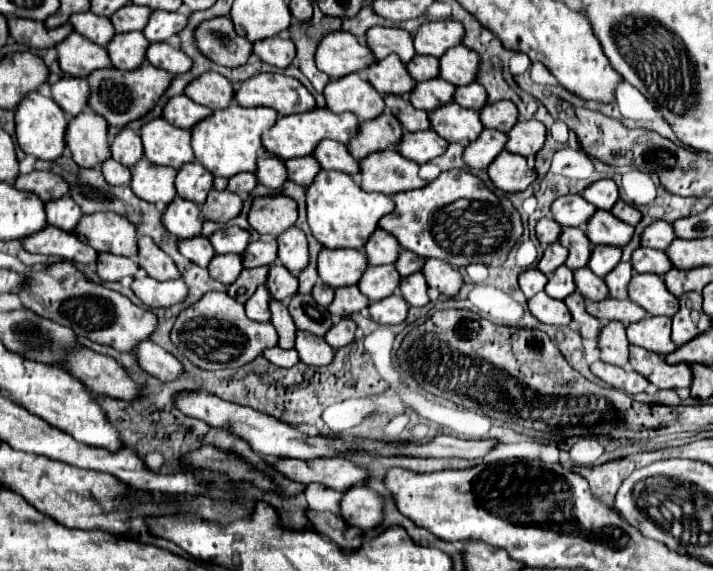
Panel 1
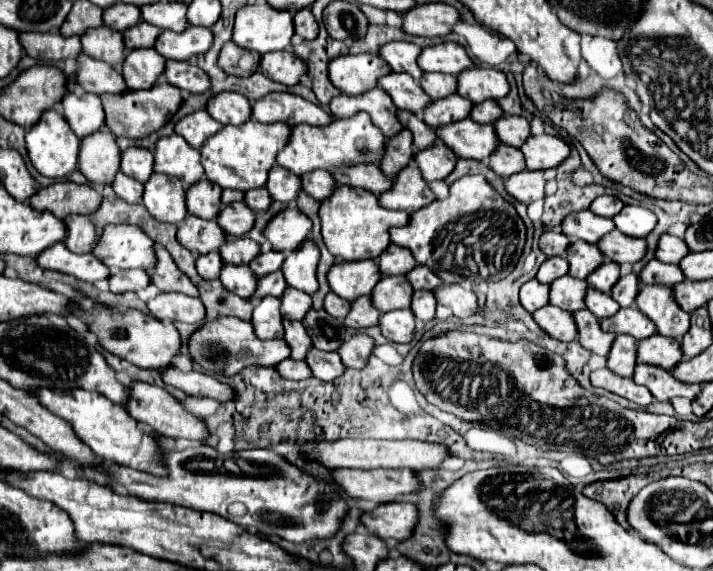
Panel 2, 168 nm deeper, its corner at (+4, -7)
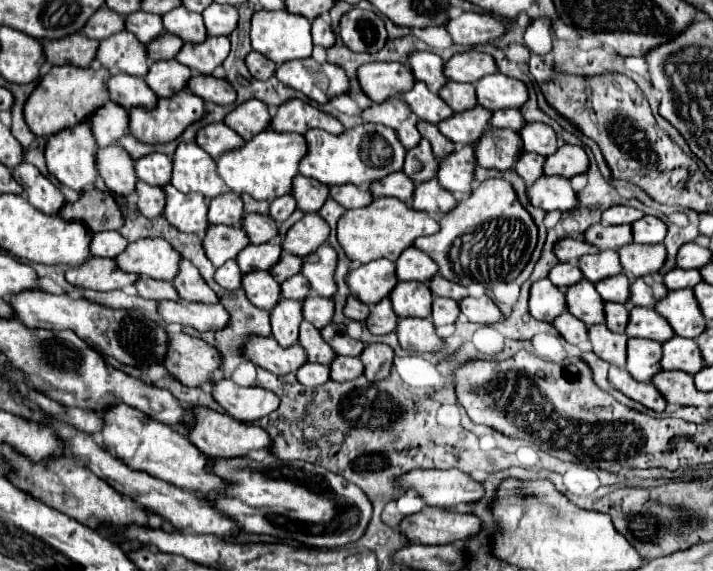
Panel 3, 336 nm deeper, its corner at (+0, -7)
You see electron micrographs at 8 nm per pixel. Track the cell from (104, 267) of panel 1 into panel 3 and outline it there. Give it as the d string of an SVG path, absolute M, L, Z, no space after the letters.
M138 277L134 287L144 299L154 299L154 301L178 299L176 289L168 281L158 281L158 279L152 279L152 277Z

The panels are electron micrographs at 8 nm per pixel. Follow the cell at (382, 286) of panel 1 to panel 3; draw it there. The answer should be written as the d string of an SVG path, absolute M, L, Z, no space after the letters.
M398 281L390 293L390 301L398 317L428 317L432 293L426 283Z

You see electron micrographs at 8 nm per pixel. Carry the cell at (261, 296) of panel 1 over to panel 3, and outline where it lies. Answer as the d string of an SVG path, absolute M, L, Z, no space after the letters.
M280 299L276 307L270 311L270 323L272 323L272 337L282 345L290 347L298 341L298 325L302 321L300 315L300 301Z

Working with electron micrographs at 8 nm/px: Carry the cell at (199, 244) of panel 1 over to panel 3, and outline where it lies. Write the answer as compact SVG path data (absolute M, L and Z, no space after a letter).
M226 261L222 267L216 269L214 281L216 281L220 287L232 291L232 289L238 289L238 287L240 287L240 275L242 275L242 271L240 271L238 263L236 263L236 261Z

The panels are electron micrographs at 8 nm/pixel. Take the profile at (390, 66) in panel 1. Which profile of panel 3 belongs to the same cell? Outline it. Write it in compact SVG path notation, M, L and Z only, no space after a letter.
M416 81L412 85L412 89L404 91L400 97L408 103L412 113L416 113L420 119L424 119L424 121L428 121L432 125L436 125L442 119L448 119L448 117L454 115L454 111L436 93L428 91L424 87L424 83Z

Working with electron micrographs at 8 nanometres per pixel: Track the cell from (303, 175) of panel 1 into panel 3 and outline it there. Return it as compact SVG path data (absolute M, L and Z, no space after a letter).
M344 183L344 185L330 185L330 197L334 201L338 201L344 209L352 209L352 207L364 207L372 201L372 195L368 193L368 189L352 185L352 183Z

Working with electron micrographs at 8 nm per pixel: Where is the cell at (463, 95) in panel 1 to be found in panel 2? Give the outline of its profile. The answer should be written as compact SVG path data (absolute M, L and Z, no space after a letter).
M484 101L480 105L474 105L470 119L474 119L476 123L488 125L488 123L496 123L496 119L500 119L504 115L504 111L500 109L500 105L496 101Z

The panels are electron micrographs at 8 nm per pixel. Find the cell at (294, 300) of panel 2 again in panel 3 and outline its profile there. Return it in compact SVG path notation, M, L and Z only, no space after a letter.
M306 297L302 301L302 317L306 321L310 321L316 329L324 327L324 323L332 321L332 313L334 313L334 303L332 299L324 299L324 297Z

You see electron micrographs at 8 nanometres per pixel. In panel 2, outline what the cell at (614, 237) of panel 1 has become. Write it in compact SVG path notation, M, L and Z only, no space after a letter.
M610 231L604 239L600 239L600 251L616 261L618 265L622 263L638 263L646 255L646 239L628 239L628 235L620 235L620 231Z

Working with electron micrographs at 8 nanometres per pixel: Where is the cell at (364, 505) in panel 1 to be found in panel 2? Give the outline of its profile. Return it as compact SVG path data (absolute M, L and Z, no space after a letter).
M386 503L362 515L362 525L380 539L406 541L418 525L418 509L414 503Z

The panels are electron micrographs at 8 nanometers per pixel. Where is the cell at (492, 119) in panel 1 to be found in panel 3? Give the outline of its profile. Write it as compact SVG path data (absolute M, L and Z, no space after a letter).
M526 123L526 127L520 129L520 137L524 143L524 151L530 153L538 153L546 157L558 149L558 137L554 129L544 123Z

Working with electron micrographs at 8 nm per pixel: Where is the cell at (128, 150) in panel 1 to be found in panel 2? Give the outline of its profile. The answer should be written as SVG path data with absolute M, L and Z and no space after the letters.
M128 147L122 151L122 173L128 177L134 177L140 183L146 183L150 175L154 173L152 167L152 151L142 149L142 147Z

